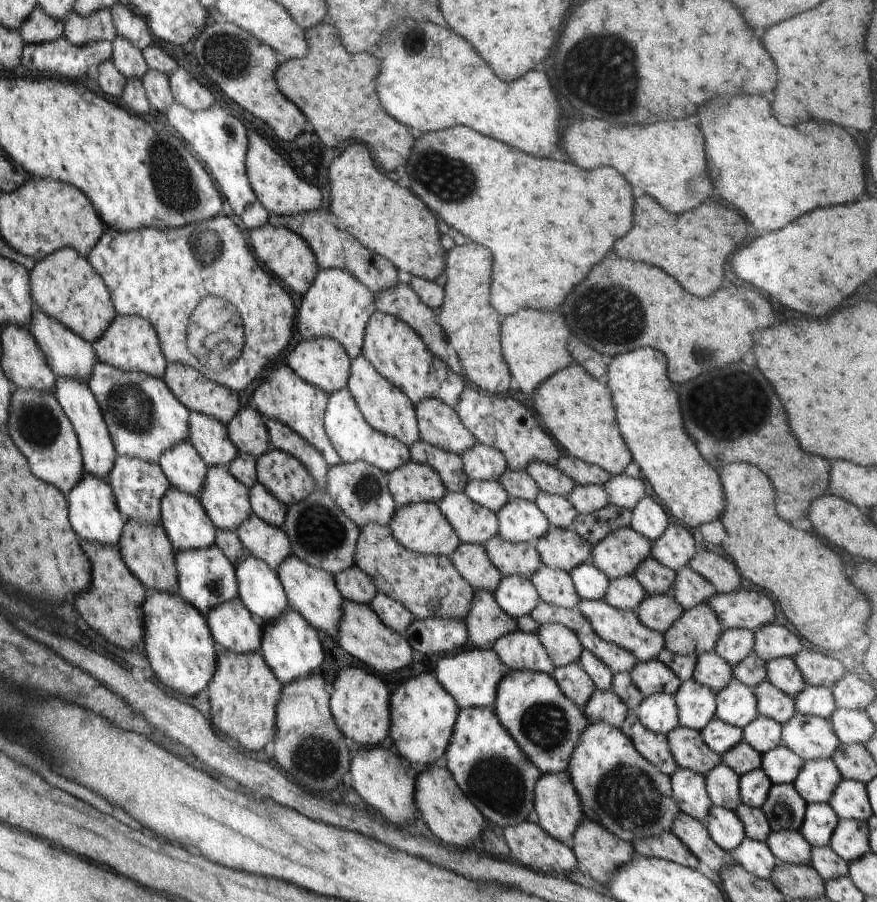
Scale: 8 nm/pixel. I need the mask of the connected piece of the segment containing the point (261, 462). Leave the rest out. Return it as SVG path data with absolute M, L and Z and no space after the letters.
M274 446L257 458L256 470L257 481L287 507L317 489L306 467L295 456Z

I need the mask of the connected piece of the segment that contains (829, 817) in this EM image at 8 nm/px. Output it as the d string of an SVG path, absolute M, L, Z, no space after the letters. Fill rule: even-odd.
M807 803L800 832L813 846L829 844L839 818L828 803Z

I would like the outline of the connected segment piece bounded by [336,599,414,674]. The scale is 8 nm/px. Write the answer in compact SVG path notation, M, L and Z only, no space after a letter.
M344 599L341 608L341 617L337 626L338 644L352 656L356 656L368 668L388 674L410 666L414 654L410 643L395 630L388 628L369 605L358 604Z

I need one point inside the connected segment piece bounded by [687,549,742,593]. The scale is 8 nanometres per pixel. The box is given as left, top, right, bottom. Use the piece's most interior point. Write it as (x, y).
(721, 572)

